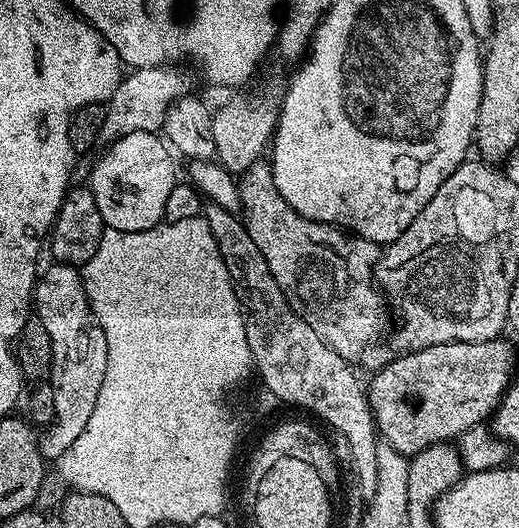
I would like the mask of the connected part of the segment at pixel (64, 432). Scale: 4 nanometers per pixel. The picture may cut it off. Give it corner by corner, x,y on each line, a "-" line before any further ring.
57,261
51,264
34,284
32,307
37,318
44,321
52,345
54,417
47,431
41,432
40,442
43,456
56,461
88,429
88,417
96,409
96,397
100,397
100,385
104,385
104,373
108,369
108,341
104,341
104,329
100,329
94,318
94,310
82,288
81,270

